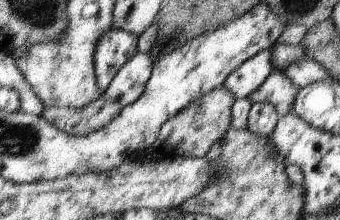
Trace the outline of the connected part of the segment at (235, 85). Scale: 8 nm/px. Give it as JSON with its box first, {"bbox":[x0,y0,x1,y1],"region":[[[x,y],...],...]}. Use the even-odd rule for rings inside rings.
{"bbox":[224,49,273,99],"region":[[[265,49],[233,70],[225,79],[224,85],[237,99],[244,99],[258,89],[273,70],[272,50]]]}

